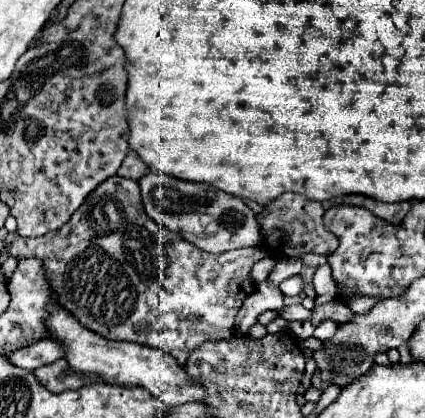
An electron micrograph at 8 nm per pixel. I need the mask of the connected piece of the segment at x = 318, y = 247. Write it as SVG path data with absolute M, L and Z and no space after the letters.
M283 193L279 195L277 199L269 201L263 211L257 215L257 221L261 225L261 249L273 257L273 259L297 259L297 257L303 257L305 253L317 253L317 255L331 255L335 249L337 249L337 237L331 233L331 231L325 231L325 225L323 225L323 213L329 209L329 205L335 205L337 201L333 203L325 203L325 201L311 201L311 199L305 199L301 195L293 195L293 193Z

